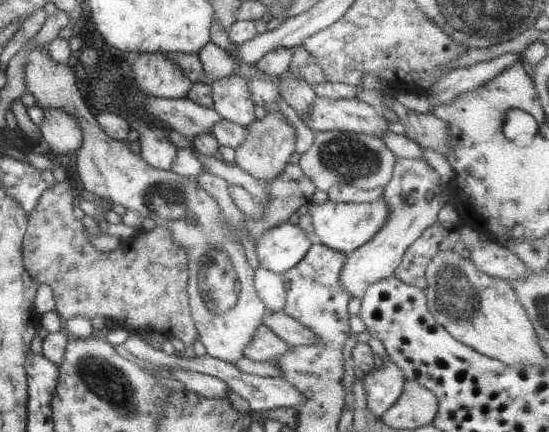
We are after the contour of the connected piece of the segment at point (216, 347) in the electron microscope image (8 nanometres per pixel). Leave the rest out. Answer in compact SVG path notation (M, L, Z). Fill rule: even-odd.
M47 44L32 47L26 54L27 92L36 98L37 106L60 108L70 112L80 124L83 144L76 153L76 171L84 189L96 197L122 204L126 210L138 210L144 217L170 229L174 241L186 247L188 270L185 271L187 309L195 322L199 340L207 355L232 365L244 357L244 350L263 324L263 300L254 288L255 269L248 263L244 247L236 238L216 199L194 180L172 170L152 168L125 141L105 134L94 113L84 102L75 72L67 63L50 59Z

